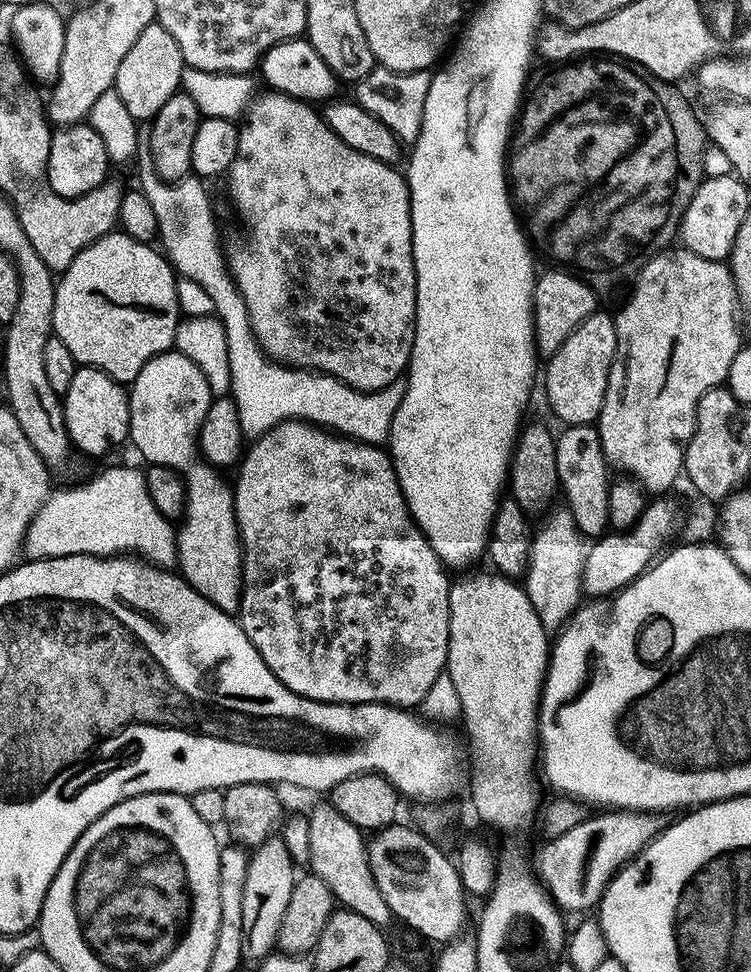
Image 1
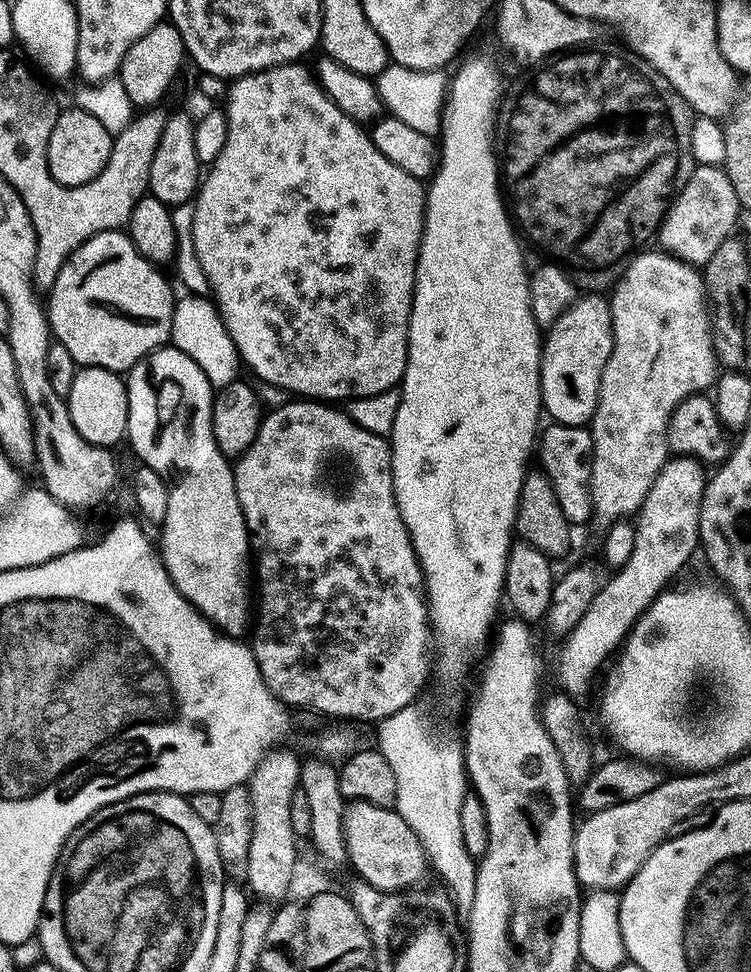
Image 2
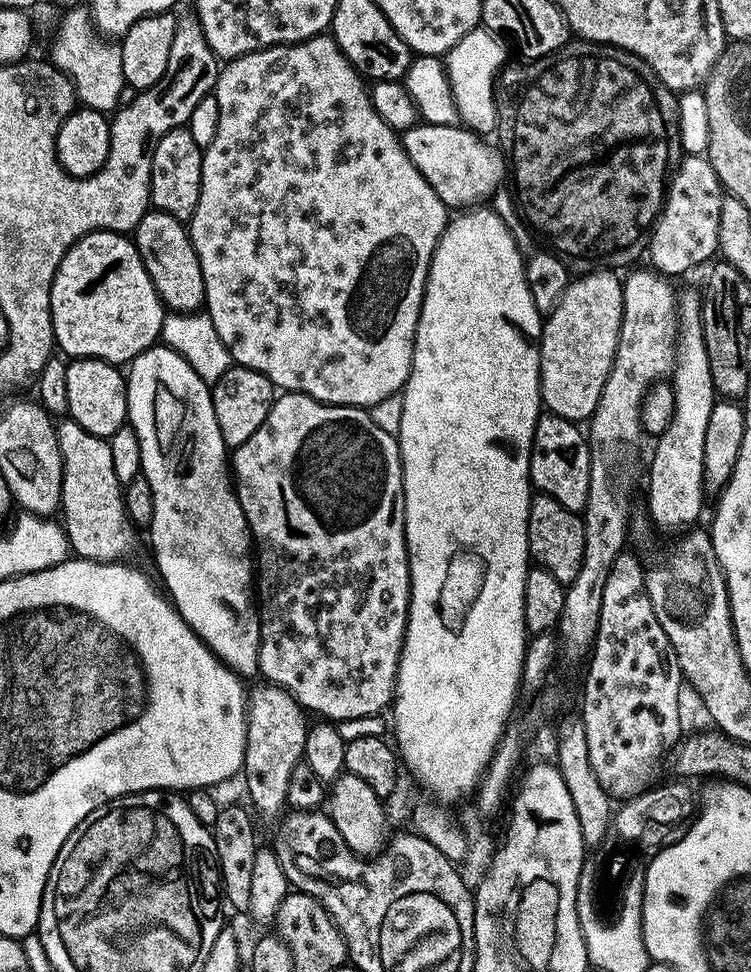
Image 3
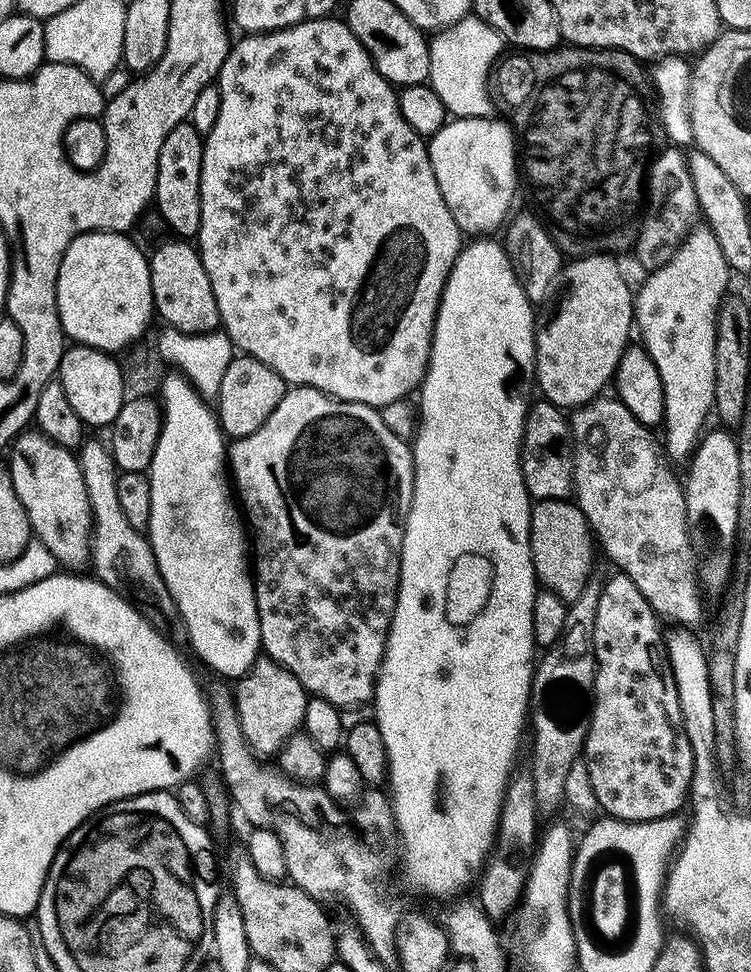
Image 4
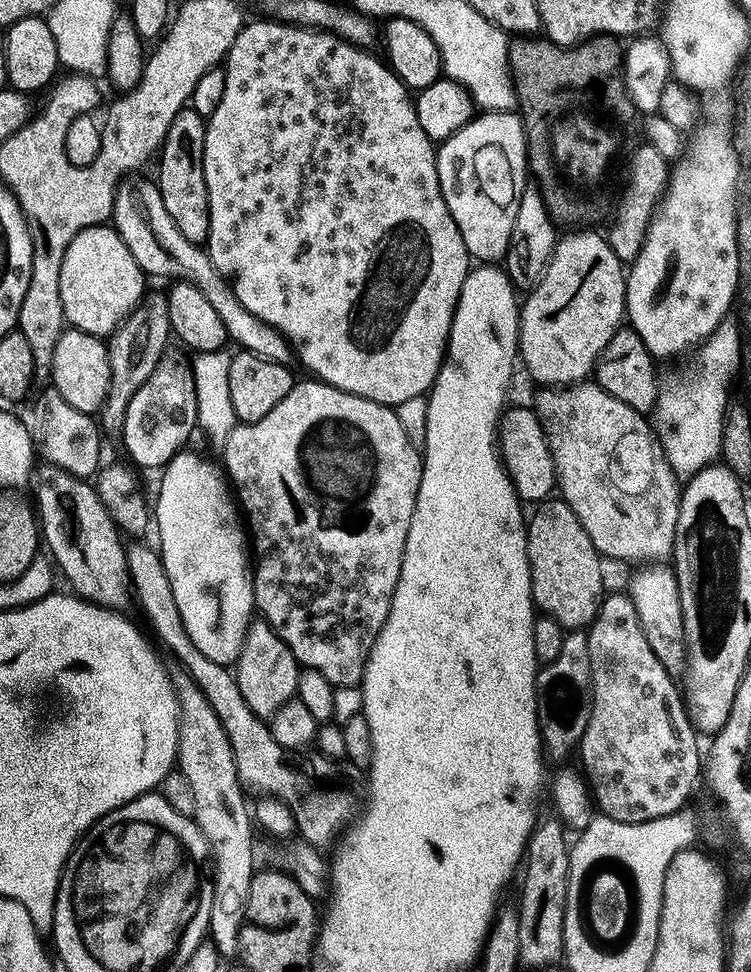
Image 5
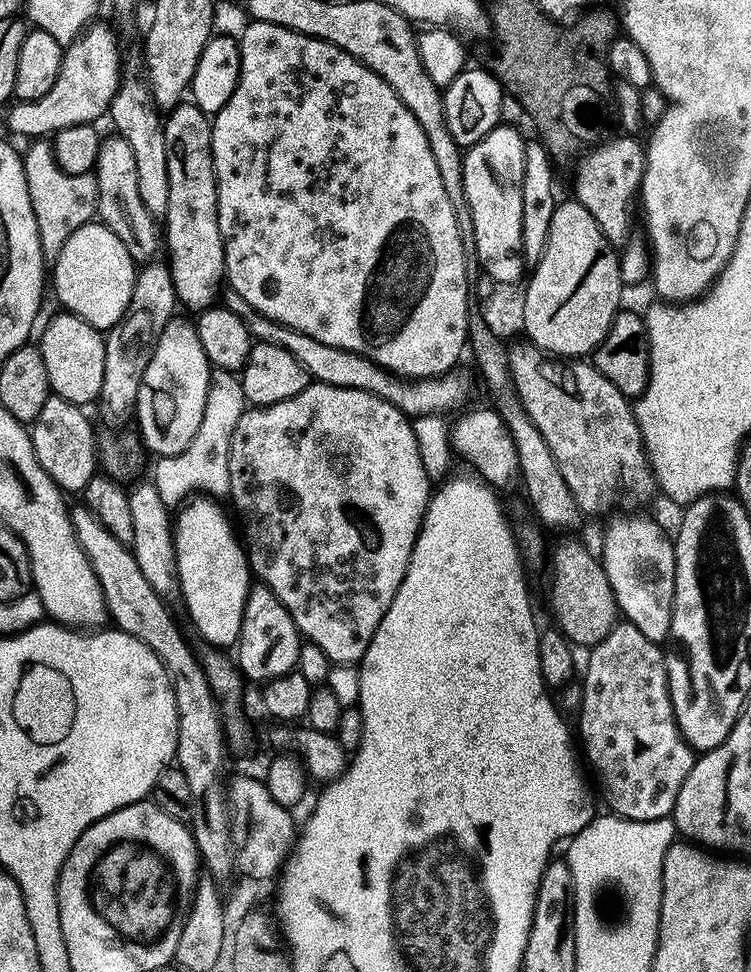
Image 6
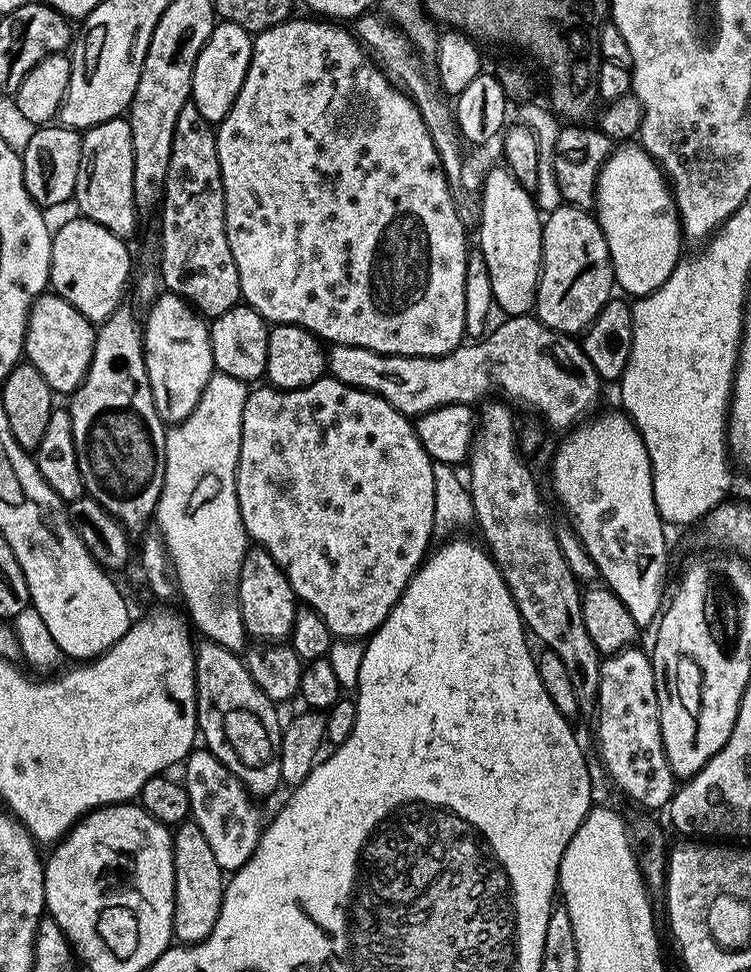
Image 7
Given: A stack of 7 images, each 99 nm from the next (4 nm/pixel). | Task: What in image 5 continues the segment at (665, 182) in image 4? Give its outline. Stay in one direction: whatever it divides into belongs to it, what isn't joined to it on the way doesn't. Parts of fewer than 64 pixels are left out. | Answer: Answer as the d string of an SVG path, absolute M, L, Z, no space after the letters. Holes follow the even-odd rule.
M641 143L641 148L632 156L628 164L628 185L620 196L620 205L615 205L616 221L612 229L606 232L606 239L614 254L621 262L631 262L638 258L638 254L644 245L644 239L648 233L648 223L652 221L652 213L658 207L658 201L668 186L670 175L670 160L663 157L654 146Z

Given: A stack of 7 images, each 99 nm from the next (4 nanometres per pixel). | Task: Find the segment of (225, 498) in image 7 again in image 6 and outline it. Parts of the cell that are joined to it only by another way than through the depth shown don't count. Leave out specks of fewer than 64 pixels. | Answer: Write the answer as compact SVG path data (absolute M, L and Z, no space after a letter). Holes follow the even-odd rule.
M223 370L213 371L206 398L206 410L202 414L202 426L198 426L198 434L194 434L190 446L186 446L186 450L182 454L162 456L155 461L154 483L165 504L179 505L181 501L193 494L207 494L212 498L228 496L230 438L234 434L234 426L238 426L238 418L245 410L246 401L239 375Z

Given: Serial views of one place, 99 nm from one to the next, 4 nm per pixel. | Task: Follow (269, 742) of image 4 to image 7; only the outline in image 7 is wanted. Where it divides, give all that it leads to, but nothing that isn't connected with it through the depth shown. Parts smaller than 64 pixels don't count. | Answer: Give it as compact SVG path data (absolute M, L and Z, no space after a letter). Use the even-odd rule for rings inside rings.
M252 550L244 557L238 577L238 607L240 619L249 637L257 636L260 642L280 642L289 635L296 621L298 597L292 591L288 575L269 552Z

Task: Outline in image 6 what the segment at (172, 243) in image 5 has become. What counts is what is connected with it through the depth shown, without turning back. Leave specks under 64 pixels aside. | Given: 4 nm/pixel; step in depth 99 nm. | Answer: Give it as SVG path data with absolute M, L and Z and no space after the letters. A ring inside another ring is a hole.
M119 134L111 135L105 135L101 139L94 167L98 220L111 232L118 234L118 238L128 247L128 253L133 259L142 260L150 252L150 236L146 232L136 234L136 231L139 230L140 224L149 221L149 216L136 189L134 150ZM228 290L225 293L225 296L224 293L222 296L223 307L231 310L257 341L265 340L290 350L290 354L294 354L294 358L308 371L309 377L313 381L339 388L366 390L370 394L381 396L382 399L390 402L399 412L403 412L409 418L436 413L447 414L446 412L451 408L458 407L468 396L468 380L464 376L459 376L459 371L453 370L444 372L441 376L425 376L423 378L393 376L386 369L377 366L372 360L367 360L365 356L359 356L356 352L347 352L334 346L326 346L298 330L266 318L261 312L255 312L236 292Z

